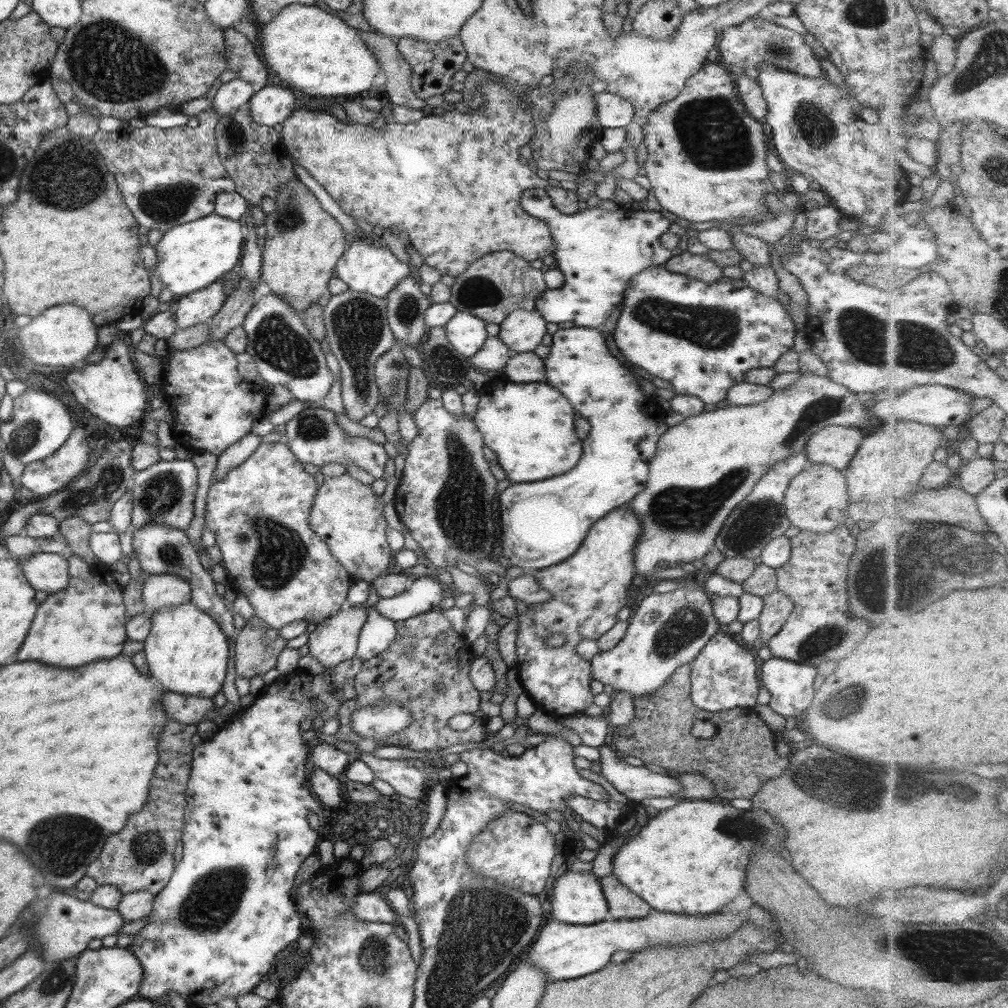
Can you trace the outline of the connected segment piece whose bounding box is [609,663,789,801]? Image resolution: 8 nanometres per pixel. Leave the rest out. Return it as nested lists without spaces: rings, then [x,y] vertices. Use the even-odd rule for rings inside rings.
[[[680,664],[672,675],[661,684],[659,688],[648,695],[639,695],[632,698],[634,706],[633,718],[623,726],[614,726],[609,729],[611,734],[611,746],[619,750],[623,756],[634,756],[642,762],[651,762],[664,768],[682,772],[695,772],[705,776],[713,786],[715,792],[725,800],[737,798],[750,799],[758,788],[770,778],[777,777],[787,770],[789,757],[781,757],[775,753],[774,735],[753,710],[753,707],[733,707],[724,714],[717,713],[717,720],[713,720],[715,714],[709,711],[701,712],[690,700],[690,665]],[[697,720],[709,720],[715,726],[715,734],[709,738],[699,739],[691,735],[691,726]]]

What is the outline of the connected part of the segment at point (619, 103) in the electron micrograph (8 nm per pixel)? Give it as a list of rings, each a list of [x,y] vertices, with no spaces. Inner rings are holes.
[[[602,91],[594,95],[596,116],[601,128],[625,128],[635,119],[634,108],[623,97]]]

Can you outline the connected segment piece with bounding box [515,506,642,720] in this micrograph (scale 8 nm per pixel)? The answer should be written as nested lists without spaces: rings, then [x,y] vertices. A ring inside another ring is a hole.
[[[624,506],[618,507],[589,527],[585,539],[569,558],[553,566],[539,569],[533,574],[535,582],[550,594],[550,597],[538,605],[527,605],[526,613],[519,617],[515,616],[518,620],[515,669],[521,687],[536,708],[547,712],[557,720],[567,715],[576,715],[583,708],[591,706],[593,702],[593,694],[589,691],[589,684],[592,681],[590,662],[577,658],[575,647],[582,640],[597,640],[618,621],[615,614],[627,604],[625,592],[635,574],[634,549],[641,533],[641,523],[635,512]],[[551,633],[561,633],[565,637],[566,644],[555,648],[544,644],[544,640]]]

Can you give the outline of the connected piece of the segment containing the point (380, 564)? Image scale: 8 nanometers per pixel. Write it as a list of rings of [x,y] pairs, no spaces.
[[[347,473],[335,478],[325,477],[316,486],[308,514],[309,528],[329,549],[330,555],[352,579],[371,583],[386,574],[393,561],[393,552],[385,540],[389,527],[383,517],[378,496],[370,486],[360,484]]]

